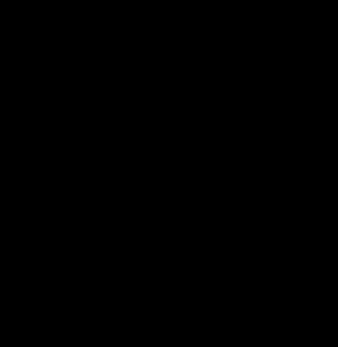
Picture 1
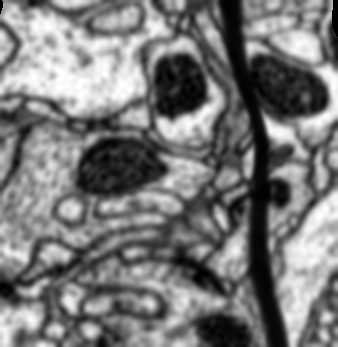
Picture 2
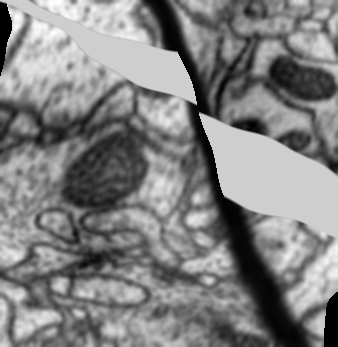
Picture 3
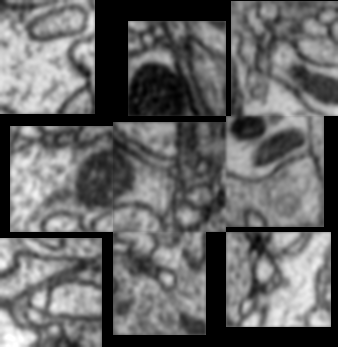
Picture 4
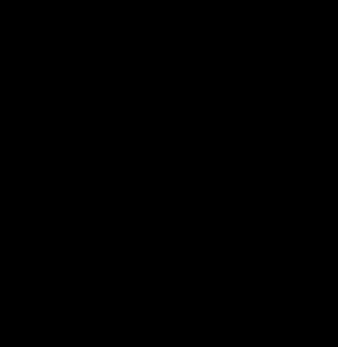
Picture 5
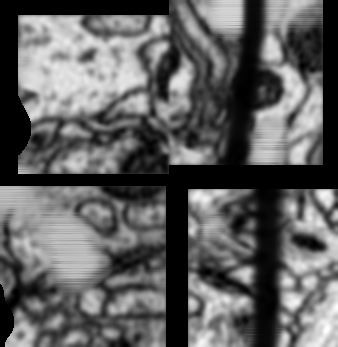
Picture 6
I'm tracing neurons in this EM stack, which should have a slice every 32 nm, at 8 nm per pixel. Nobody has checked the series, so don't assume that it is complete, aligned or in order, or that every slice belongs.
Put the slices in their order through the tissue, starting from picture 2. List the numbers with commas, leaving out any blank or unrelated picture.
2, 6, 3, 4

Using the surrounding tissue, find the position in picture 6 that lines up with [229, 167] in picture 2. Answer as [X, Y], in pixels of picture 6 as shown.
[206, 140]

